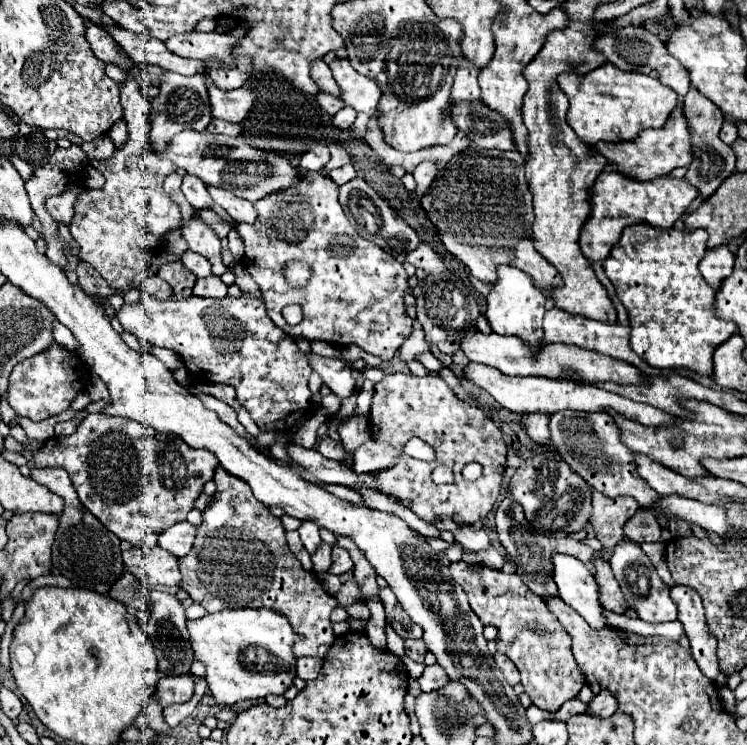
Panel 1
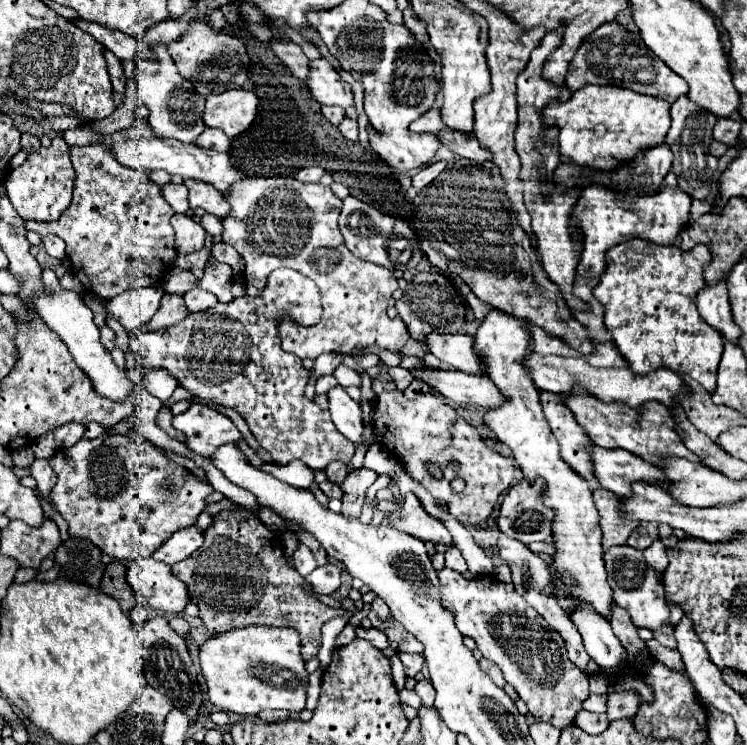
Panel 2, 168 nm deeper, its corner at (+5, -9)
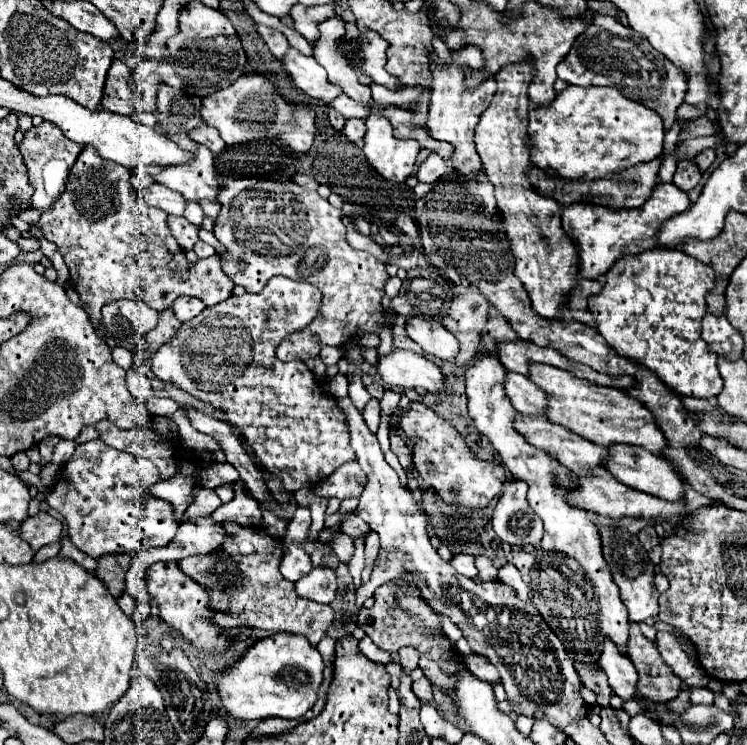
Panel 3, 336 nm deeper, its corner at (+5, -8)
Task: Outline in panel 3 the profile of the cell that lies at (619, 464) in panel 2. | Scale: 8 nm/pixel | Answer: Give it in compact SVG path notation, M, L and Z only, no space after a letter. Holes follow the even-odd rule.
M516 415L514 419L514 429L524 435L524 439L534 445L536 449L542 449L544 453L548 453L552 459L560 461L562 465L566 465L568 469L572 471L582 471L582 469L590 469L594 471L598 467L598 463L602 461L602 457L606 455L606 449L600 447L600 445L594 445L582 437L578 437L576 433L570 433L568 429L560 427L560 425L554 425L554 423L548 423L548 419L542 419L538 415Z

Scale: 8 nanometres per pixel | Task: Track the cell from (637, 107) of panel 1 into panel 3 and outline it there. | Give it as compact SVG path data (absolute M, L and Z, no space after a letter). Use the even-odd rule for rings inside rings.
M568 85L548 107L536 107L528 115L528 143L532 153L532 165L548 173L550 177L562 177L572 181L604 179L610 173L624 171L626 167L648 163L664 153L664 129L656 111L640 107L640 103L624 97L616 87L576 87Z

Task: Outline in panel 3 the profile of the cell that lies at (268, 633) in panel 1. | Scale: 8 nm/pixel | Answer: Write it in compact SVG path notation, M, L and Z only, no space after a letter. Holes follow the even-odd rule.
M276 633L256 641L238 663L234 663L224 673L218 673L218 693L224 707L228 709L228 715L234 719L298 719L316 703L318 689L324 679L322 671L322 655L308 643L308 639L294 633Z

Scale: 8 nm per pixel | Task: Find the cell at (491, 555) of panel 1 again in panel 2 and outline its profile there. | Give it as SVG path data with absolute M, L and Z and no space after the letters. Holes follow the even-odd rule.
M448 548L446 550L446 566L450 568L450 570L456 570L456 572L466 572L468 568L466 568L466 560L464 560L464 556L462 556L462 552L458 550L458 548Z

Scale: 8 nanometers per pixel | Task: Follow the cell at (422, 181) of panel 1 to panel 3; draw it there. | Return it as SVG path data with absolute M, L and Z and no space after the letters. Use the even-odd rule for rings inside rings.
M430 153L428 159L418 167L416 179L422 183L436 183L440 179L446 179L446 175L448 175L448 169L446 169L444 159L436 153Z

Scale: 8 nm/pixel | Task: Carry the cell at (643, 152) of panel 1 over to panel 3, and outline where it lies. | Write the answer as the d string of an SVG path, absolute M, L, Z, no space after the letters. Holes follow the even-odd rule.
M662 159L656 161L648 161L630 169L624 169L622 173L616 173L612 179L600 179L600 181L566 181L566 179L548 179L548 175L544 175L544 171L536 169L536 167L528 167L526 175L530 185L540 193L540 195L548 195L552 199L556 199L562 207L572 205L572 203L590 203L590 205L602 205L608 209L636 209L640 205L646 203L646 199L652 195L652 189L658 183L658 169L660 169Z

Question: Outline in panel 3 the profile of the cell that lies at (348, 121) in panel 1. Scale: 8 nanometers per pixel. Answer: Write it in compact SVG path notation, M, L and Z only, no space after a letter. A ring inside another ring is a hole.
M348 119L346 121L346 127L344 127L344 135L356 143L358 139L362 139L366 133L366 125L364 125L364 119Z

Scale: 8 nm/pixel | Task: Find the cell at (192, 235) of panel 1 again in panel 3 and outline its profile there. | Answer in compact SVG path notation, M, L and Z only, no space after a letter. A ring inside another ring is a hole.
M168 217L168 227L174 235L174 239L178 241L178 245L182 249L192 249L192 245L198 241L198 227L192 225L188 219L184 217Z

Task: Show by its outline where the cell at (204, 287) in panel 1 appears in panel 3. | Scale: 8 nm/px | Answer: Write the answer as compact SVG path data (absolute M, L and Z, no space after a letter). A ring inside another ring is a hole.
M178 297L174 303L172 303L172 311L174 311L174 317L178 321L190 321L192 317L196 317L200 311L204 309L204 303L198 303L198 299L194 297Z

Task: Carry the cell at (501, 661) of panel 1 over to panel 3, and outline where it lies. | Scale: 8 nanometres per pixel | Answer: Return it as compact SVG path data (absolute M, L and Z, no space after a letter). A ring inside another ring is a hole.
M470 653L466 659L466 667L482 681L488 681L488 683L494 683L498 681L498 671L496 667L484 657L484 655L476 655L476 653Z

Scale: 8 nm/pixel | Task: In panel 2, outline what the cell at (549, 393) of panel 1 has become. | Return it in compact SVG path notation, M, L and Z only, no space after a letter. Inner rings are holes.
M426 368L426 372L412 372L416 378L430 384L436 392L454 404L476 404L482 408L500 408L510 400L496 388L488 376L472 376L460 370Z

